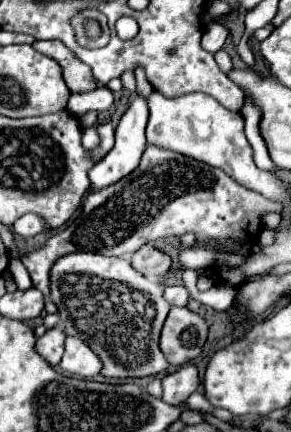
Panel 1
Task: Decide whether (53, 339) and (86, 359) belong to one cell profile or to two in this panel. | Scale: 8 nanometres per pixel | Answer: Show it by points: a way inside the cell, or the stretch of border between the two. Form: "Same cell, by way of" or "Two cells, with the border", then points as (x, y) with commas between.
Two cells, with the border (58, 368), (58, 365), (61, 362), (64, 353), (64, 344), (67, 335)

